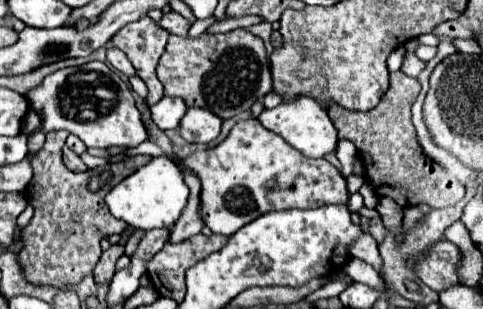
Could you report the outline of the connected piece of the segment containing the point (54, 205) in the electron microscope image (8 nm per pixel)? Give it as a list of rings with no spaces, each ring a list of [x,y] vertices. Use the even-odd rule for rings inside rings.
[[[65,130],[48,134],[44,148],[40,148],[30,160],[34,176],[26,188],[26,198],[34,206],[34,216],[22,230],[24,248],[18,254],[18,262],[22,266],[22,276],[36,286],[64,288],[78,284],[84,276],[92,274],[102,254],[100,240],[108,234],[120,234],[128,226],[110,214],[104,196],[118,182],[152,160],[152,156],[128,156],[120,162],[106,164],[104,168],[94,168],[92,176],[90,172],[72,172],[62,162],[62,148],[68,135]],[[90,178],[92,186],[88,186]]]

